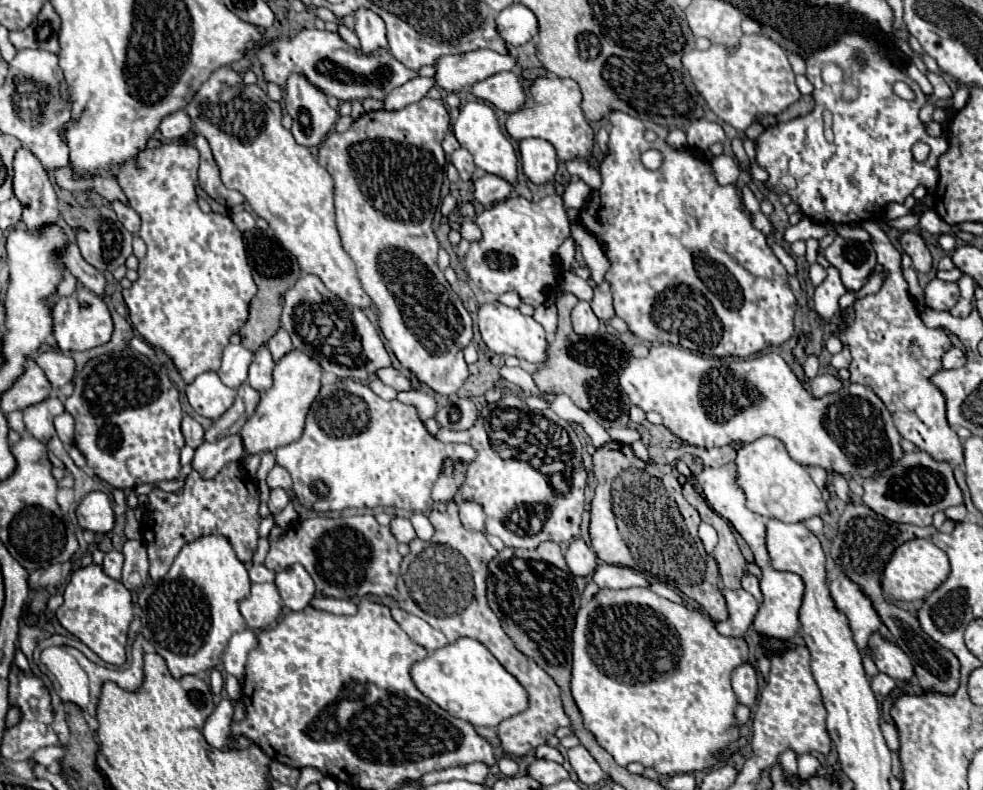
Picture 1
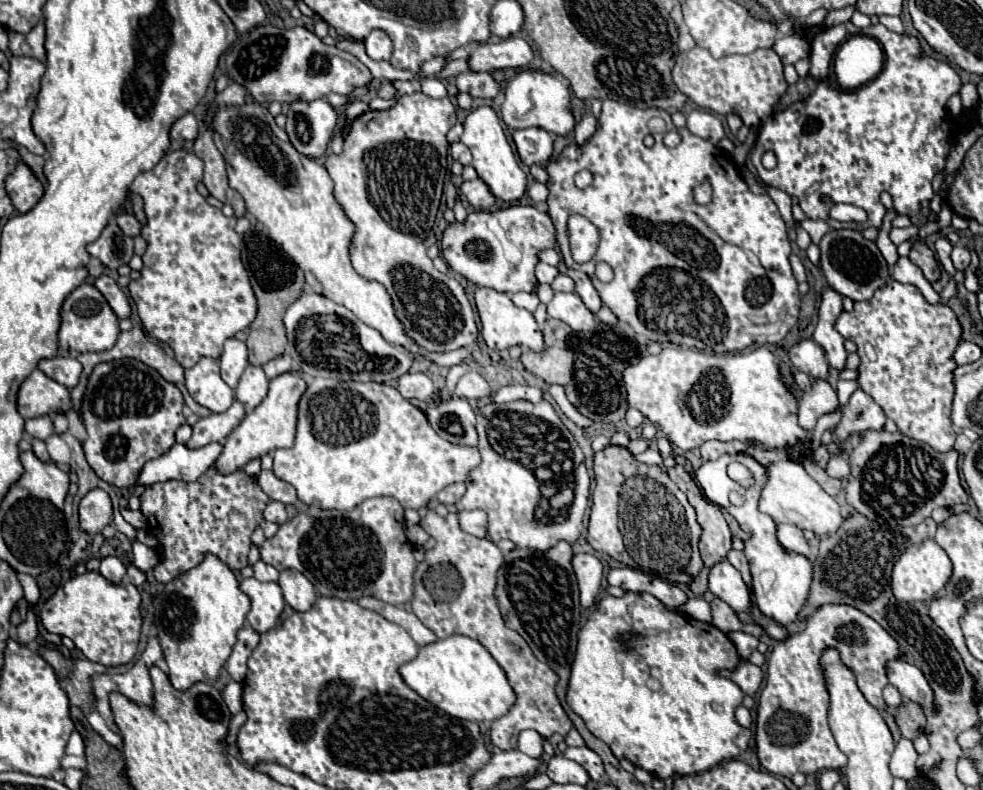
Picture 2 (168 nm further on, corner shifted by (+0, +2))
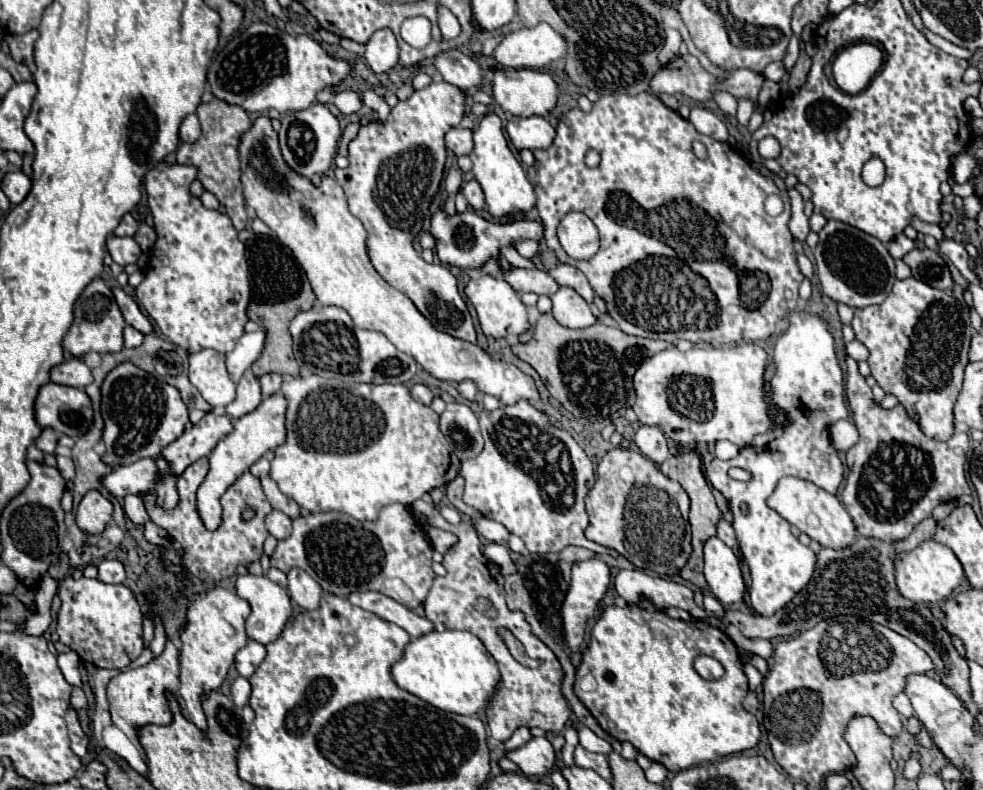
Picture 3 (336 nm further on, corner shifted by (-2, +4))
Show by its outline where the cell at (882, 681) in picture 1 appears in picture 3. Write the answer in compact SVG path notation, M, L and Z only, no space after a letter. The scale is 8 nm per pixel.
M902 692L902 694L898 694L896 698L894 698L894 708L902 714L902 716L906 716L906 718L910 718L912 714L914 714L914 710L912 710L912 704L910 704L910 700L908 700L908 696Z

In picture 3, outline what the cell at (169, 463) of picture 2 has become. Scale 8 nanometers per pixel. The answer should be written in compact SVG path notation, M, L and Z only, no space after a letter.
M142 458L112 470L102 478L102 484L114 498L124 498L128 494L138 494L152 488L164 472L166 462L162 458Z

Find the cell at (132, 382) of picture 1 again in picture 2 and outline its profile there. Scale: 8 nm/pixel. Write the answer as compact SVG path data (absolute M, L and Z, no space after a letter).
M122 358L122 360L96 364L88 378L88 386L80 410L82 424L88 432L88 438L82 440L82 450L90 468L104 482L118 488L130 488L130 484L134 484L134 476L138 476L138 468L142 468L146 460L154 460L162 456L162 452L168 452L174 446L176 442L174 432L178 430L178 426L186 422L182 408L184 408L182 392L144 362L138 362L134 358Z

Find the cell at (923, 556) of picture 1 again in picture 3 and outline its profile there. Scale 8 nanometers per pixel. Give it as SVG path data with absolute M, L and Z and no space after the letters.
M934 540L922 542L918 548L910 550L902 562L896 566L896 584L904 598L912 602L938 602L948 598L964 580L964 570L956 554Z

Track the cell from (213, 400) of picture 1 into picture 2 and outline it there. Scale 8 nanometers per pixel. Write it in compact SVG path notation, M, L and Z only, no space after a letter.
M202 358L196 366L184 370L186 388L194 402L210 412L226 412L234 402L234 390L220 378L218 362Z

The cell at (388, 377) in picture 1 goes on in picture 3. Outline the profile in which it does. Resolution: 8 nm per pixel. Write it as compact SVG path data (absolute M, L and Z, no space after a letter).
M414 384L414 386L410 388L410 392L412 392L414 400L418 400L420 404L426 404L426 406L428 406L428 404L434 400L432 390L430 390L428 386L424 386L424 384Z

